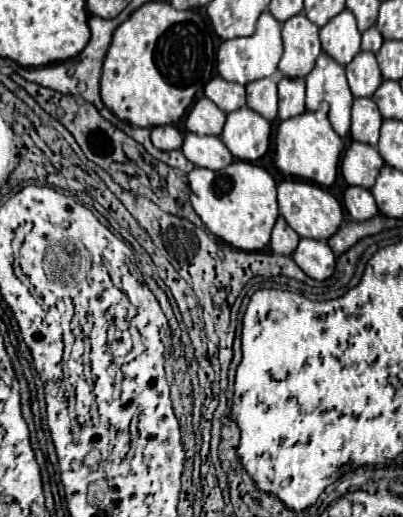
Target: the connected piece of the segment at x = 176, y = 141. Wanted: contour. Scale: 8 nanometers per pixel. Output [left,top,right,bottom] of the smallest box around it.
[151,125,183,151]

